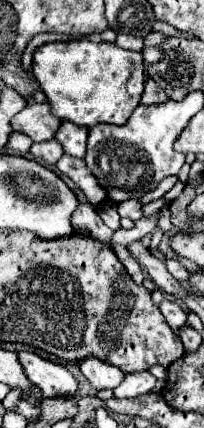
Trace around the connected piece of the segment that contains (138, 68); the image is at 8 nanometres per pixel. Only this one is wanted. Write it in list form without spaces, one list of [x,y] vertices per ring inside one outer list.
[[[89,38],[39,46],[33,54],[33,76],[47,96],[51,114],[87,128],[101,122],[123,126],[139,106],[145,86],[141,54]]]

